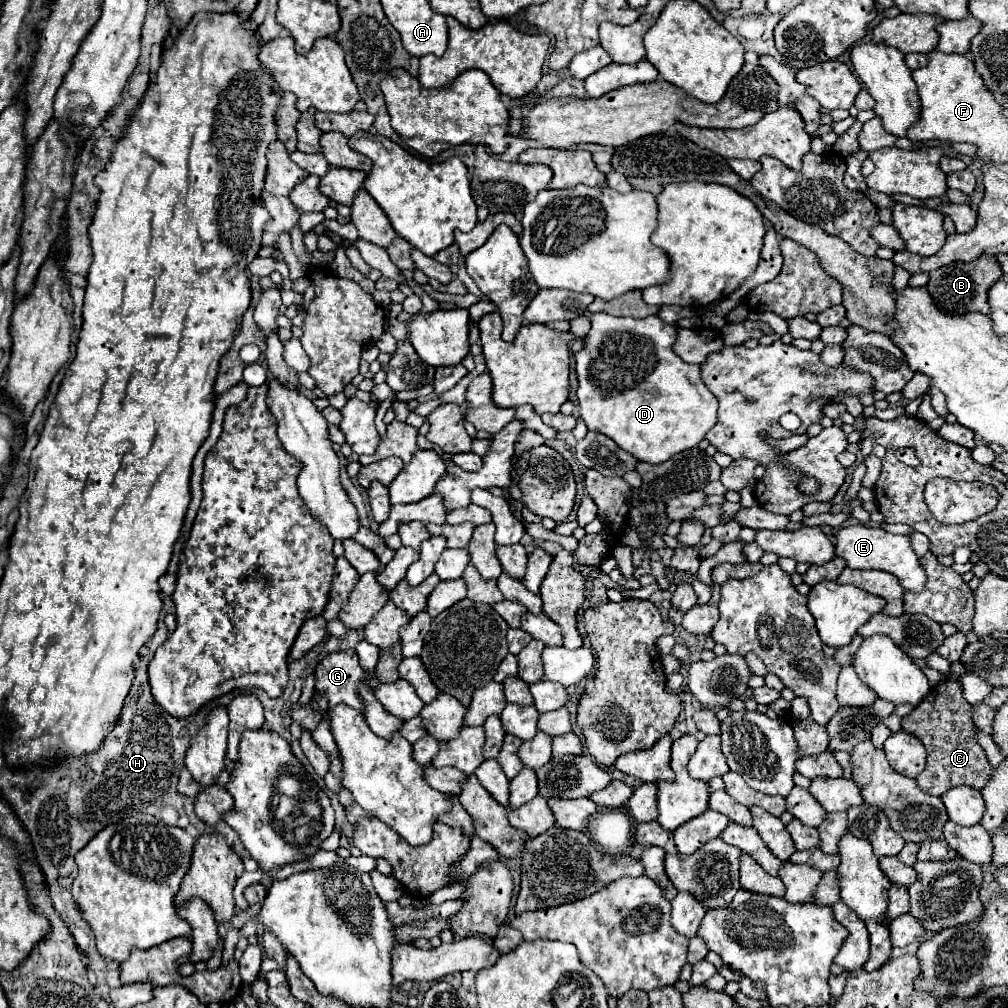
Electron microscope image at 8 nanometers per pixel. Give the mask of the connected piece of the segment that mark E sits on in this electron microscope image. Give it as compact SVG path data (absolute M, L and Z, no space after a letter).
M846 526L836 534L836 556L842 556L848 568L874 568L894 574L900 584L910 592L922 592L926 584L926 572L920 564L920 558L914 554L910 536L896 536L882 528L874 526Z

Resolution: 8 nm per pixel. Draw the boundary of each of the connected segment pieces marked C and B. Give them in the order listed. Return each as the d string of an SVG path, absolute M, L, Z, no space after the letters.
M952 676L952 678L942 680L938 686L934 686L930 690L930 694L908 716L902 718L901 726L904 731L916 736L924 744L926 752L928 752L926 767L916 776L916 782L918 782L918 786L924 792L934 794L934 796L942 796L946 790L950 790L954 786L970 786L970 788L982 790L986 786L986 782L990 780L992 766L986 760L984 748L976 740L978 728L972 722L972 704L968 704L966 698L964 698L960 678L954 678Z
M980 256L980 260L974 260L970 264L956 262L944 268L938 268L930 272L928 292L934 298L936 306L948 314L968 314L968 312L992 312L988 308L988 288L1002 278L1002 268L996 262L994 256Z

